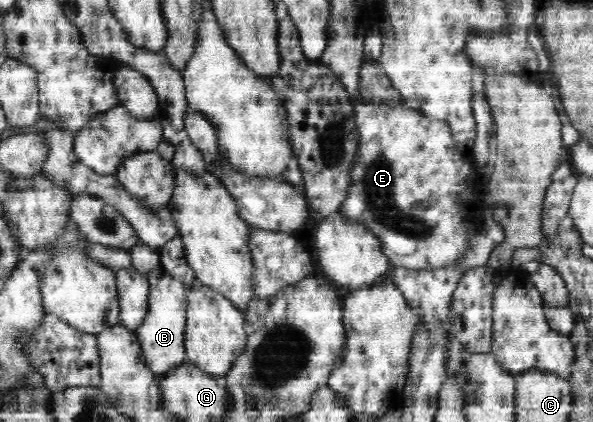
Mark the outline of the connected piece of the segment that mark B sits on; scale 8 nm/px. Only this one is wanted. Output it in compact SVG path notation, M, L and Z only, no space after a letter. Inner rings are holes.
M161 265L147 271L149 280L150 303L149 315L145 323L136 330L146 364L157 377L166 377L182 367L187 360L186 329L187 329L187 294L186 287L180 276L169 274Z

